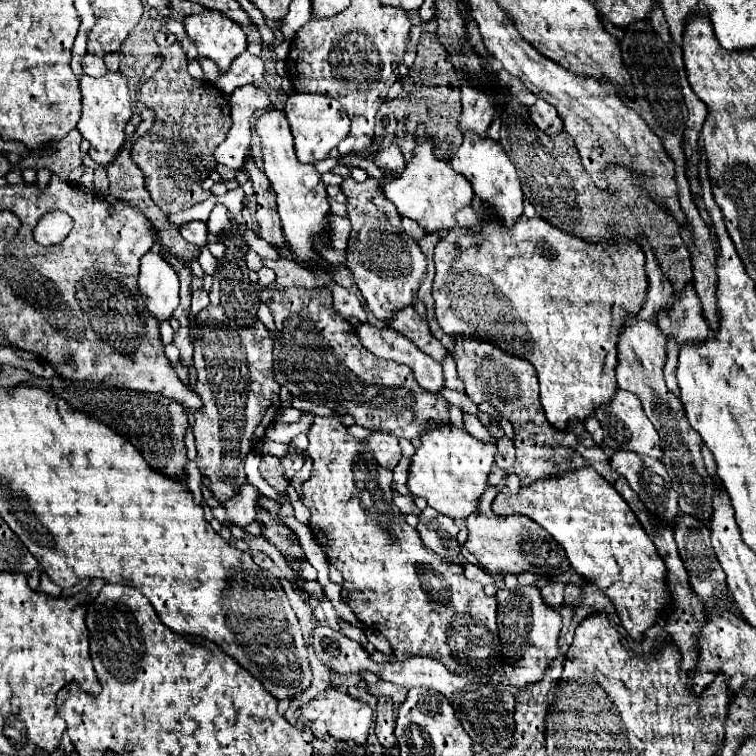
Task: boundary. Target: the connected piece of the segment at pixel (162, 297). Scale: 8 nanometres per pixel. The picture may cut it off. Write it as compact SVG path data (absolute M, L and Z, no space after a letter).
M147 251L141 259L139 293L157 323L173 317L179 305L179 277L157 251Z

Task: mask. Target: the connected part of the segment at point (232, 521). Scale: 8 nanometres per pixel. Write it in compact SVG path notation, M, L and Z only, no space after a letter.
M245 483L241 487L241 491L225 503L225 511L227 517L223 521L225 527L237 525L237 527L247 527L255 521L255 499L257 499L259 491L257 487L253 487L251 483Z

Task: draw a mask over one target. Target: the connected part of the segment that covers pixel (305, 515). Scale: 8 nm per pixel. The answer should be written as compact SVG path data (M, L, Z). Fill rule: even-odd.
M291 483L287 486L287 494L294 510L296 519L302 524L309 524L310 511L299 499L295 488Z

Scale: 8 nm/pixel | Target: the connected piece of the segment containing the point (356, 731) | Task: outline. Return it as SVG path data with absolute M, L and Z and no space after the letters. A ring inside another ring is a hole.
M327 689L315 701L301 707L299 719L305 725L313 721L325 723L327 733L337 741L365 745L373 721L373 711L369 705L355 701L339 689Z

